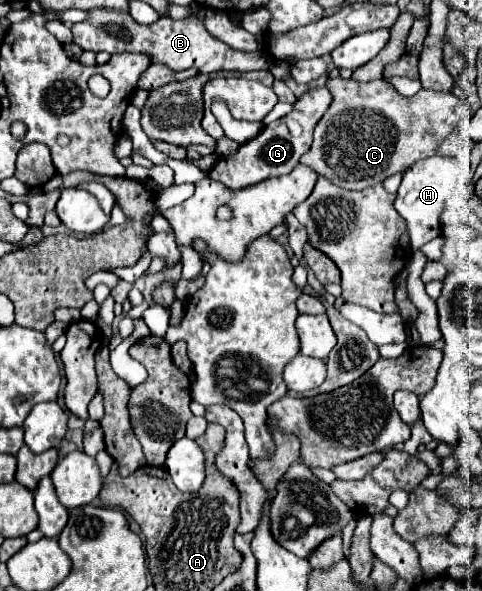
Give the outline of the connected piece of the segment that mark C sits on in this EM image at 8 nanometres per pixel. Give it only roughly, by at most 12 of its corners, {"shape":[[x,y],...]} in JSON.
{"shape":[[333,78],[301,162],[363,190],[449,154],[459,100]]}

